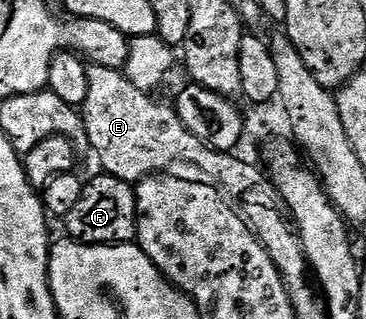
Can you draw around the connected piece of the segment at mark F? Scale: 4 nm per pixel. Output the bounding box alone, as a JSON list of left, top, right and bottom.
[65,174,139,244]

